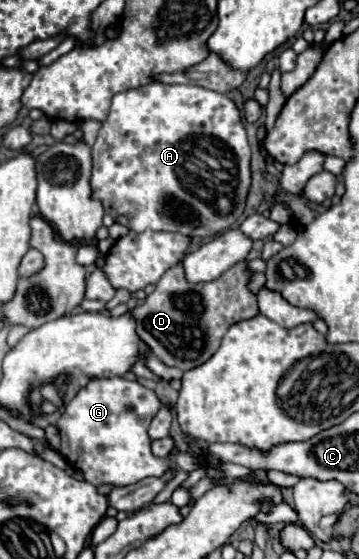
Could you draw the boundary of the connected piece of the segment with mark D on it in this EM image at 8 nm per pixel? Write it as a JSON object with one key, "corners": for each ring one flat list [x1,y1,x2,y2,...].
{"corners":[[246,262,234,264,218,280,206,284,186,282,180,264,170,268,156,284,156,290,146,296,144,304,128,300,128,312,136,320,138,338,166,366,176,366,186,372,204,364,218,350,222,336,232,324,258,314,256,296,248,290,248,278]]}

